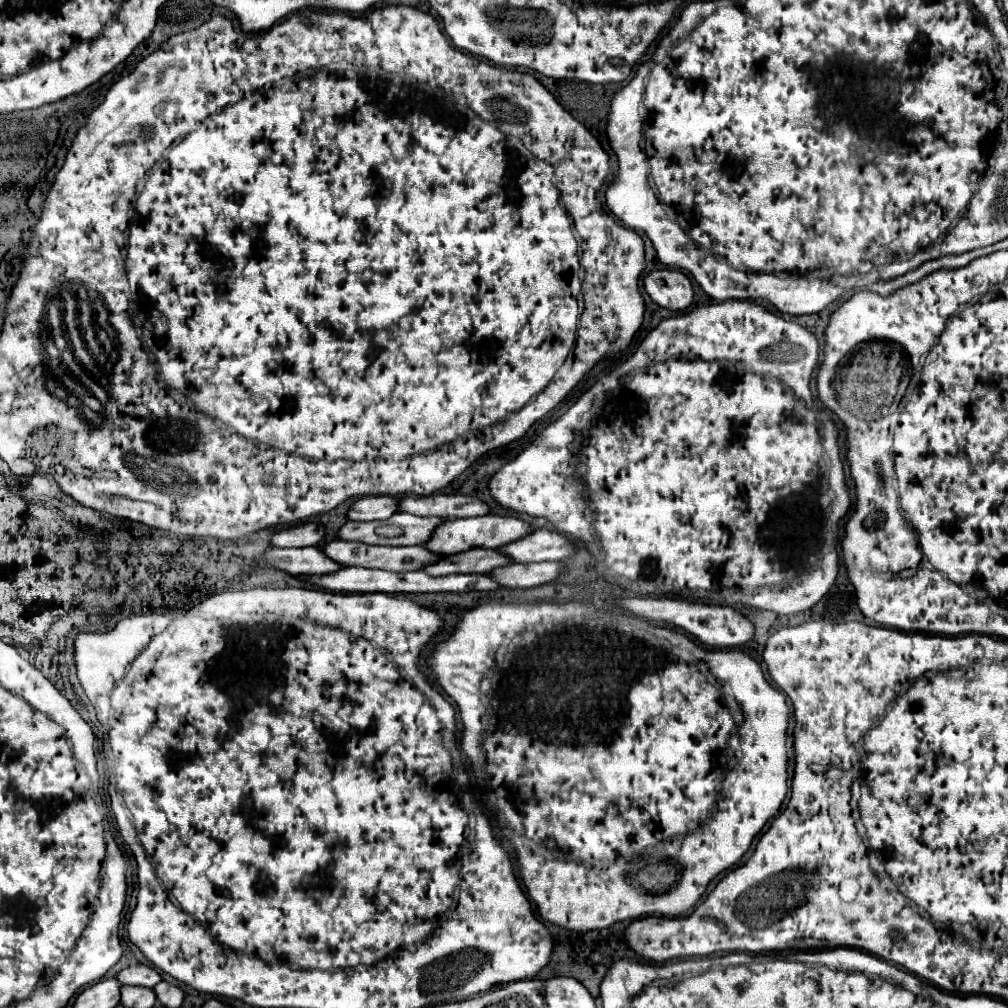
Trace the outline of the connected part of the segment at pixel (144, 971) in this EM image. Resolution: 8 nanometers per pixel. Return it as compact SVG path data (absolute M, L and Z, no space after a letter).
M132 964L132 966L124 968L122 972L118 972L116 978L118 978L122 984L146 986L146 988L154 988L154 986L162 980L162 976L160 976L154 968L150 968L150 966L146 966L146 964Z

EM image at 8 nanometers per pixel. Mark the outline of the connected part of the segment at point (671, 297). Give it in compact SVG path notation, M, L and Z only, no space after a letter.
M656 270L644 278L644 288L650 298L668 310L684 312L694 302L690 278L680 270Z

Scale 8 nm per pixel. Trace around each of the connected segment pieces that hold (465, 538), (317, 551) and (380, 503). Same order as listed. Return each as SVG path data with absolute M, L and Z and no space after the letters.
M488 514L488 516L476 516L476 518L456 518L456 520L446 520L444 524L440 524L440 528L436 528L436 532L432 534L434 538L426 544L426 548L432 552L440 552L444 556L466 552L476 546L478 548L502 548L504 544L516 542L532 532L534 532L534 526L522 518L516 518L516 516Z
M308 546L308 548L270 548L264 552L268 564L288 570L290 574L302 574L302 576L324 576L338 572L344 568L320 546Z
M366 496L350 508L348 520L388 520L398 510L400 500L394 496Z

